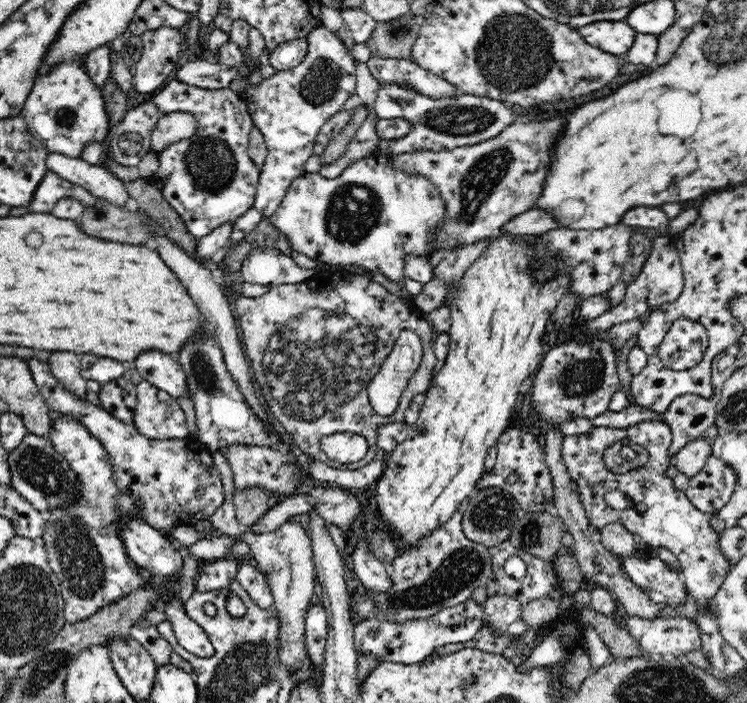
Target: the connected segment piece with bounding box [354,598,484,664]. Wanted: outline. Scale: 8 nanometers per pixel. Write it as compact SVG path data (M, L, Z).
M469 598L456 606L443 608L434 616L408 622L391 623L370 616L368 620L355 622L354 640L357 654L373 654L378 663L394 662L413 664L431 656L435 648L448 643L470 640L484 625L484 605Z

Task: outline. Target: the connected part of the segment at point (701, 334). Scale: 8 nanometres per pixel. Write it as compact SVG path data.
M679 319L659 345L658 356L666 368L683 371L702 360L708 343L708 332L698 321Z

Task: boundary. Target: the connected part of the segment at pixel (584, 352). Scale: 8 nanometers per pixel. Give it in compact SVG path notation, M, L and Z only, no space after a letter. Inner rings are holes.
M573 329L568 341L554 345L542 359L539 369L533 377L532 407L548 424L560 426L574 417L592 420L608 410L611 398L620 390L620 378L616 373L616 355L614 347L604 338L588 338Z

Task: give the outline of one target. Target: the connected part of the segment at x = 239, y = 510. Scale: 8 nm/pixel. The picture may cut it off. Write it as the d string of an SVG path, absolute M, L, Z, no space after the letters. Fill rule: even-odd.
M251 486L235 491L232 503L234 503L237 522L246 528L250 528L277 501L268 495L266 489L260 486Z

